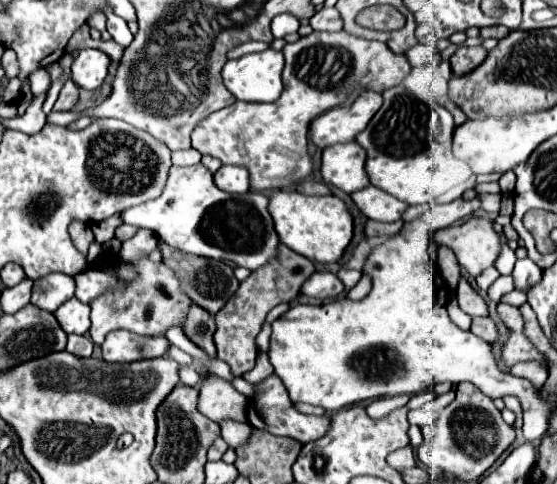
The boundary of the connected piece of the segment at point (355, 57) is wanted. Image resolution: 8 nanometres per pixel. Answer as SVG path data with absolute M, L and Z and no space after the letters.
M345 29L335 33L313 31L295 43L287 43L283 55L283 93L277 101L235 101L233 105L211 113L191 133L193 147L201 155L217 157L223 165L247 167L251 187L257 191L281 189L311 175L313 159L307 151L307 125L313 117L341 105L357 85L381 93L399 85L411 71L405 55L395 55L381 41L353 37Z

